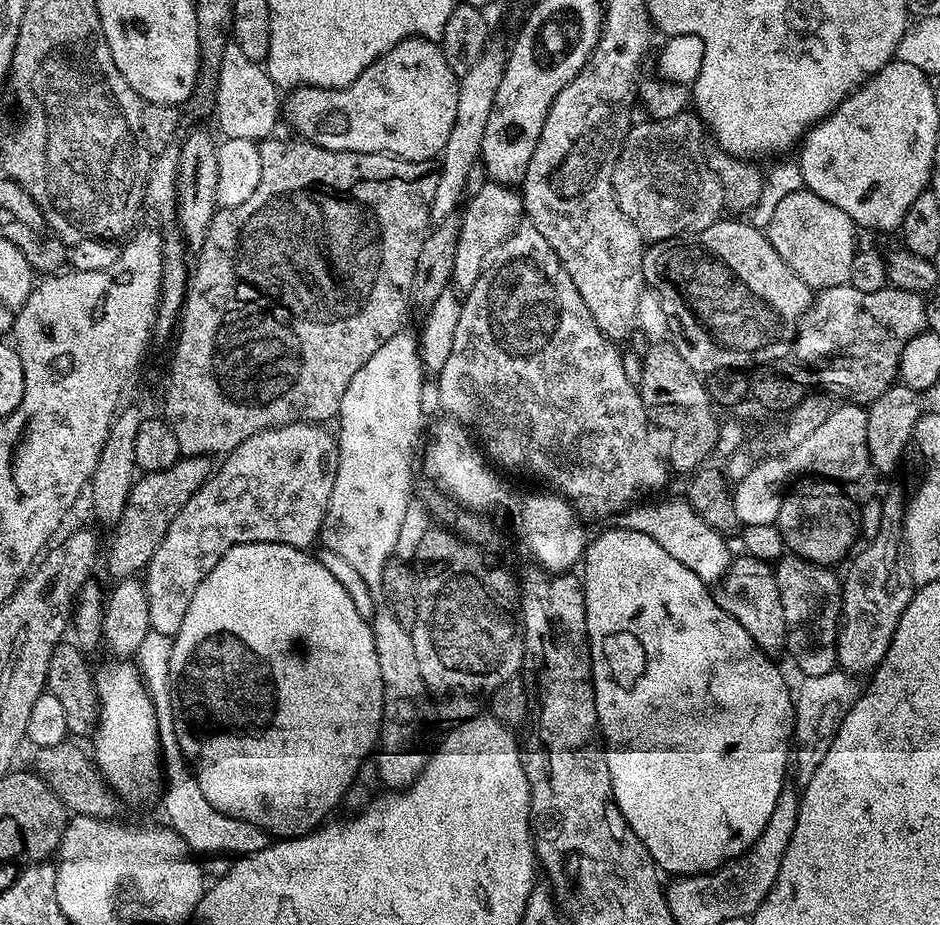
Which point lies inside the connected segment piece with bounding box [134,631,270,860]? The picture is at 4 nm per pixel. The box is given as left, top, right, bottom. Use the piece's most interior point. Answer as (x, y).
(207, 831)

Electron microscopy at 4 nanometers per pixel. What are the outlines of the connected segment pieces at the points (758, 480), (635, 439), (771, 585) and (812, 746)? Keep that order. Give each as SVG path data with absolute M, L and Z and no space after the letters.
M848 403L852 404L833 407L826 421L798 446L786 448L780 452L782 454L762 461L755 461L746 476L735 483L732 501L734 512L743 527L776 524L786 489L796 479L815 476L847 484L846 482L854 482L869 472L871 463L867 444L868 412L859 403Z
M521 223L497 252L493 252L488 263L484 265L478 282L474 282L472 289L463 297L458 318L458 330L454 330L454 346L450 350L450 358L446 358L446 366L438 374L440 380L440 404L445 408L451 419L464 425L469 433L478 441L483 455L493 465L501 464L512 472L525 472L528 476L537 476L541 485L561 495L571 504L576 515L585 521L600 520L603 516L612 518L616 513L625 511L635 505L643 492L652 492L660 488L670 477L670 465L652 441L653 429L650 427L648 411L640 397L640 389L628 377L628 368L620 357L615 343L608 339L606 334L594 322L586 302L582 302L582 294L578 294L578 286L570 278L570 274L562 266L558 254L538 234L538 230L530 223Z
M740 554L731 561L725 574L714 584L716 604L726 610L754 638L754 642L769 654L783 653L788 643L786 613L782 610L782 594L778 594L778 582L773 565L747 554Z
M833 670L817 676L804 676L800 689L794 692L796 705L796 731L794 733L794 768L795 783L803 786L814 778L814 770L822 766L822 758L826 758L826 750L830 750L830 742L842 726L842 718L850 714L854 702L860 697L862 684L855 675L843 670Z

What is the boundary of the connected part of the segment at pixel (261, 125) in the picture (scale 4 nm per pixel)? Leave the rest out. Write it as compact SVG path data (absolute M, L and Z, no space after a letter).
M234 42L222 53L222 66L218 66L216 79L216 106L214 121L227 138L267 140L273 135L276 123L282 120L282 96L277 84L271 80L265 65L246 58L244 51Z

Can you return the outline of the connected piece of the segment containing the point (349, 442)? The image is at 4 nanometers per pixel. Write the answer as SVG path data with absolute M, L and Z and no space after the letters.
M398 331L386 342L382 342L382 346L378 346L374 354L370 354L366 366L362 366L362 370L358 370L358 374L350 378L350 386L346 386L346 394L342 394L338 413L340 463L318 537L323 547L350 562L351 568L359 573L369 590L375 594L382 593L382 570L386 570L386 562L393 559L398 546L402 518L406 515L406 506L414 498L412 455L416 452L416 443L420 440L420 430L424 426L426 370L420 360L420 341L417 333L408 331Z

